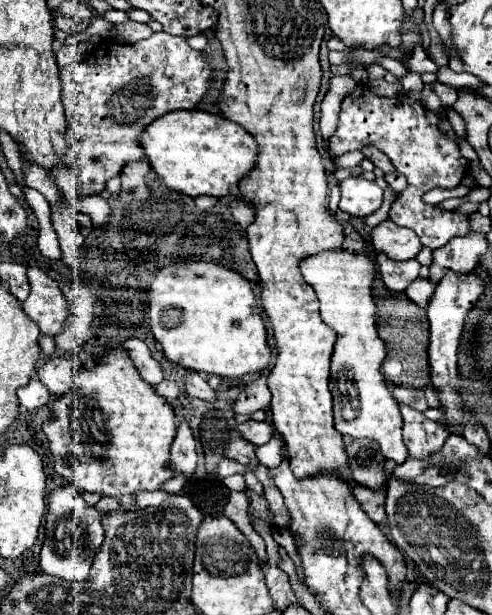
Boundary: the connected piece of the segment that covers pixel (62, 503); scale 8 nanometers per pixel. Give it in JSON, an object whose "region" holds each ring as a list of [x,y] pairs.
{"region":[[[66,484],[48,496],[46,514],[46,538],[40,552],[40,570],[62,580],[86,580],[92,568],[92,560],[104,540],[104,528],[96,514],[96,508],[88,506],[76,492],[74,484]]]}

